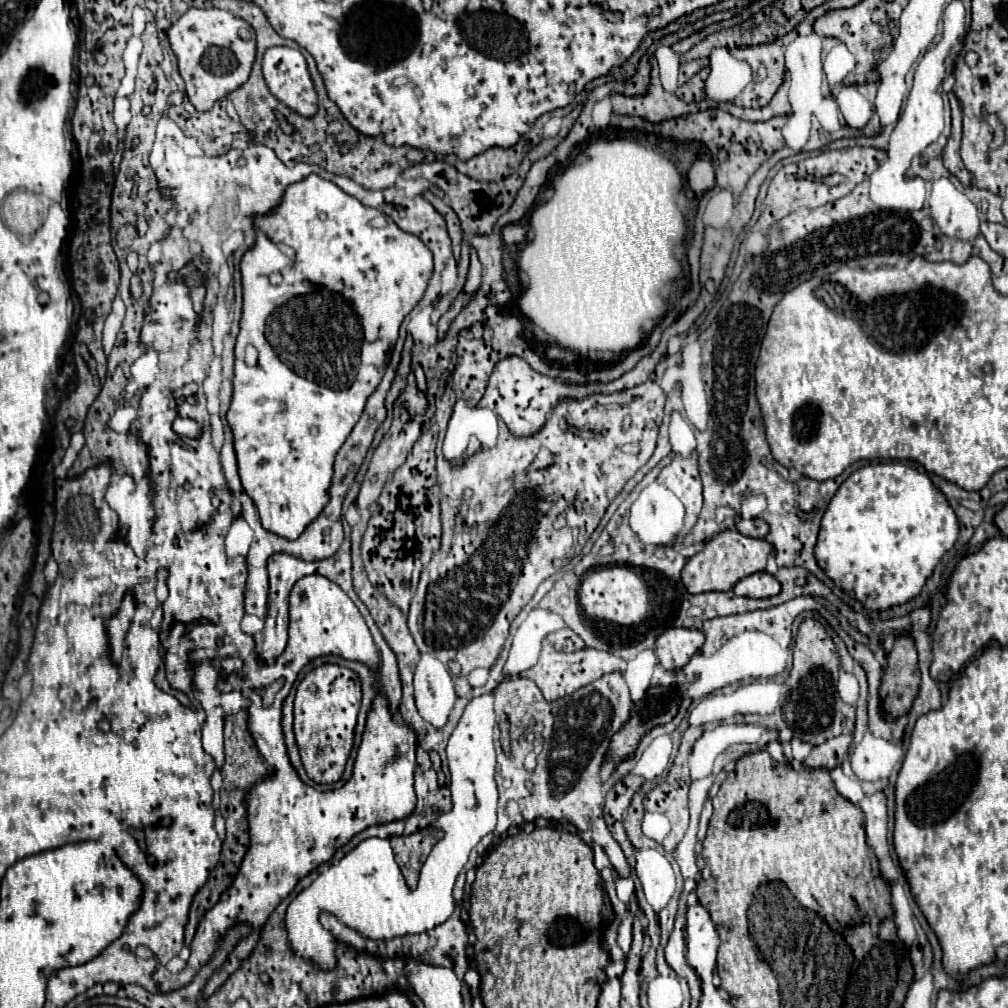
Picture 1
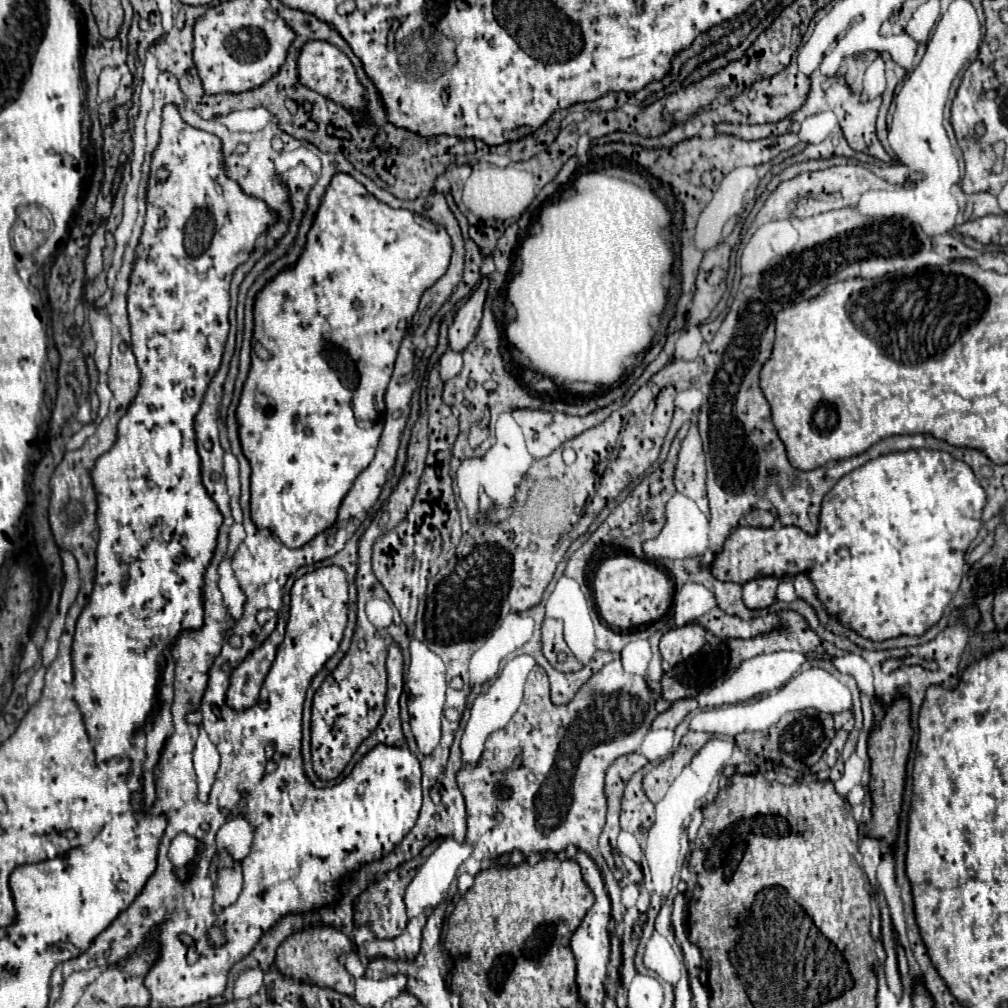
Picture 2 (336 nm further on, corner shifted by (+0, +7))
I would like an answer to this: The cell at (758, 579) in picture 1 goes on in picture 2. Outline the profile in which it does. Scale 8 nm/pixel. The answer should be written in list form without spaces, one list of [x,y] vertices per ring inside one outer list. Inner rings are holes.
[[[762,576],[756,580],[750,580],[744,584],[744,604],[748,608],[768,608],[776,600],[776,588],[778,578],[774,576]]]

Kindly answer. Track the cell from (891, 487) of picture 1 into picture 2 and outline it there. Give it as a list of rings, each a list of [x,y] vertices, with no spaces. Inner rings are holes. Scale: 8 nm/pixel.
[[[906,450],[878,456],[840,478],[824,496],[816,536],[808,536],[796,526],[738,526],[724,542],[722,552],[716,554],[712,576],[722,582],[746,584],[760,576],[780,578],[782,574],[806,572],[826,610],[830,614],[840,614],[842,624],[850,626],[860,636],[878,642],[902,634],[920,636],[942,618],[952,596],[960,588],[964,554],[980,530],[984,504],[986,494],[972,470],[948,452]]]

